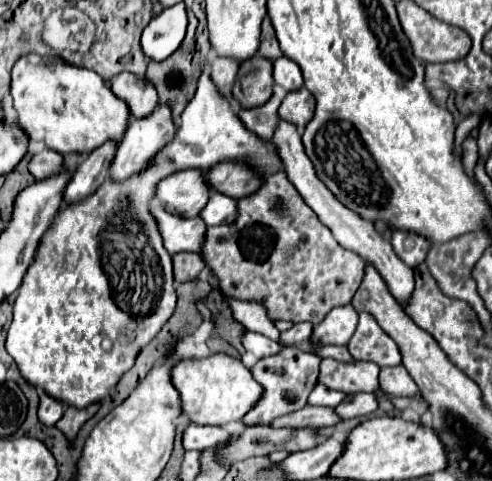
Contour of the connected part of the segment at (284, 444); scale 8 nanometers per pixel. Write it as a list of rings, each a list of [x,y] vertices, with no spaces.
[[[247,427],[237,439],[229,443],[229,449],[221,449],[225,457],[225,465],[233,465],[235,461],[267,455],[271,451],[303,451],[319,445],[319,431],[305,427],[305,429],[269,429],[269,427]]]

